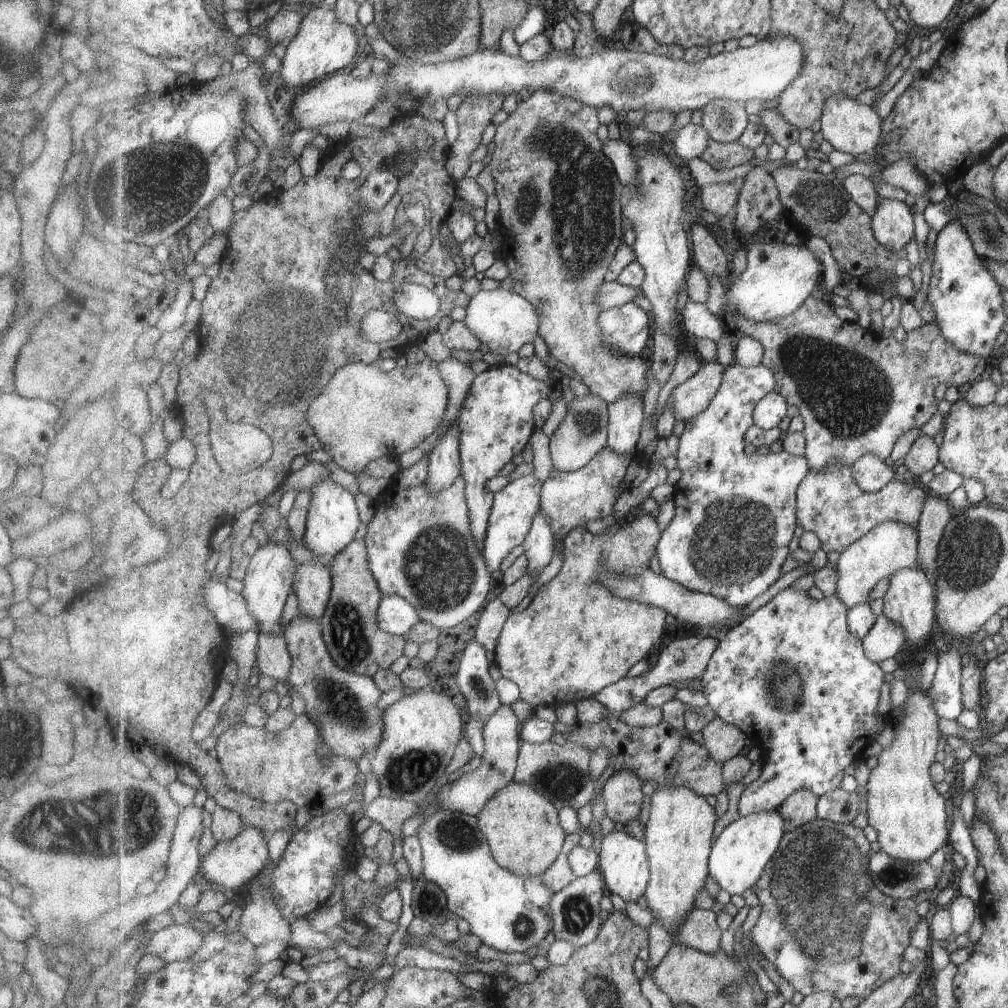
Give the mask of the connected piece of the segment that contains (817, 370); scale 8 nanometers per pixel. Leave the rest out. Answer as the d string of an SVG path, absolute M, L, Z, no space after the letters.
M812 296L805 300L803 306L801 306L796 312L793 312L790 316L776 319L773 321L768 321L765 323L757 323L756 321L749 321L747 317L740 315L735 315L729 319L730 328L738 336L748 335L749 337L754 337L759 340L764 347L765 354L762 365L766 368L772 370L776 374L776 386L775 391L781 394L787 401L789 405L795 405L800 416L803 418L805 426L802 432L805 434L807 440L806 447L806 460L809 460L809 465L811 466L811 471L815 473L825 472L832 465L839 464L845 467L851 467L855 465L857 460L860 460L863 456L867 454L875 454L879 456L882 460L887 460L893 452L893 446L897 444L897 440L901 438L902 434L909 432L913 429L921 429L935 414L940 411L939 401L933 396L935 388L939 384L944 384L948 387L961 388L963 384L975 383L981 379L981 374L985 370L989 370L992 361L990 359L985 359L984 357L969 355L965 352L960 352L947 337L943 337L941 330L936 326L935 323L926 323L922 328L916 329L911 333L908 333L907 338L901 342L897 342L895 338L888 337L882 338L881 335L873 332L871 329L865 329L859 322L843 322L837 314L835 314L834 304L831 302L823 302L817 298L812 298Z

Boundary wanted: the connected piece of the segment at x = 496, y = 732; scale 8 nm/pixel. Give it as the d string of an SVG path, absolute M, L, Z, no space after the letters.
M502 705L489 718L483 727L485 751L481 756L479 767L471 770L471 774L463 774L456 782L441 788L435 795L435 802L439 800L441 809L478 816L503 788L509 787L509 784L515 781L523 742L519 732L522 724L510 705Z

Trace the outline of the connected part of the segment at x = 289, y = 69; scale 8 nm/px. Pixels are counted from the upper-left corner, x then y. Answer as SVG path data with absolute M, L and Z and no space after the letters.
M315 6L302 21L299 35L286 48L279 68L282 80L289 89L303 88L323 80L355 60L360 40L352 26L341 22L333 9Z

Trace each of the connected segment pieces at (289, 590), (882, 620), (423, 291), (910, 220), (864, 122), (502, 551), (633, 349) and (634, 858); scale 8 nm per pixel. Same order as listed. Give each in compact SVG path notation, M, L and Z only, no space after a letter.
M271 539L251 558L243 580L243 597L250 608L251 615L258 623L259 632L284 635L286 626L283 614L289 596L294 592L294 577L299 565L287 545L275 543Z
M882 613L875 626L863 638L866 656L877 663L895 658L906 645L905 630Z
M405 283L397 288L393 302L402 314L421 321L438 316L442 310L439 293L417 283Z
M881 198L877 213L872 217L874 236L877 241L887 246L892 252L907 252L907 246L915 238L915 216L913 214L914 212L905 202Z
M838 93L829 98L825 104L824 114L821 118L821 131L837 151L848 153L853 157L872 155L882 144L884 119L876 112L873 106L865 106L855 100L855 97Z
M526 475L511 481L506 488L494 494L492 516L482 551L490 571L499 570L503 560L513 552L513 548L526 542L533 520L541 509L542 484L537 476Z
M628 303L623 307L603 311L599 324L604 344L613 353L639 357L649 344L651 318L637 304Z
M613 830L602 838L600 847L599 871L603 874L608 893L617 895L624 903L638 903L639 898L646 895L652 878L646 842Z

